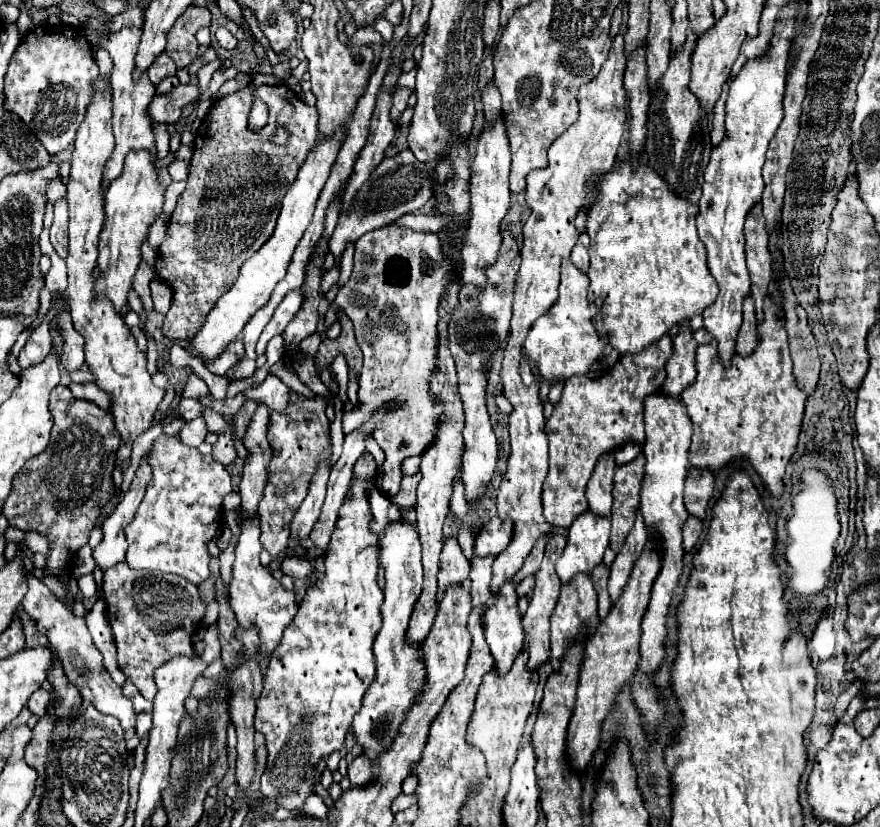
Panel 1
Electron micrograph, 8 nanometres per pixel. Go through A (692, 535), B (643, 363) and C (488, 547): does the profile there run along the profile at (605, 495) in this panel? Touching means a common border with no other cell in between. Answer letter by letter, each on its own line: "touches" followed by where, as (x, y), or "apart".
A: apart
B: touches (590, 476)
C: apart

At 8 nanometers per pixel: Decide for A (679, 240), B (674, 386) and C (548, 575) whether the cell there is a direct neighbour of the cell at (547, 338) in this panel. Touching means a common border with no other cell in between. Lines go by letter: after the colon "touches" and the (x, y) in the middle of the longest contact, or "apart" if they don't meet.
A: touches (588, 287)
B: apart
C: apart

